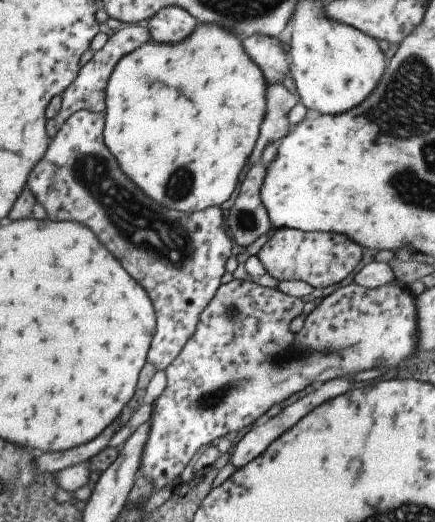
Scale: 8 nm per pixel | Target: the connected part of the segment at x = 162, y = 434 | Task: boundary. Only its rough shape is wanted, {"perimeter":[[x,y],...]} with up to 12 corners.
{"perimeter":[[220,284],[151,405],[140,475],[312,383],[416,355],[407,287]]}

